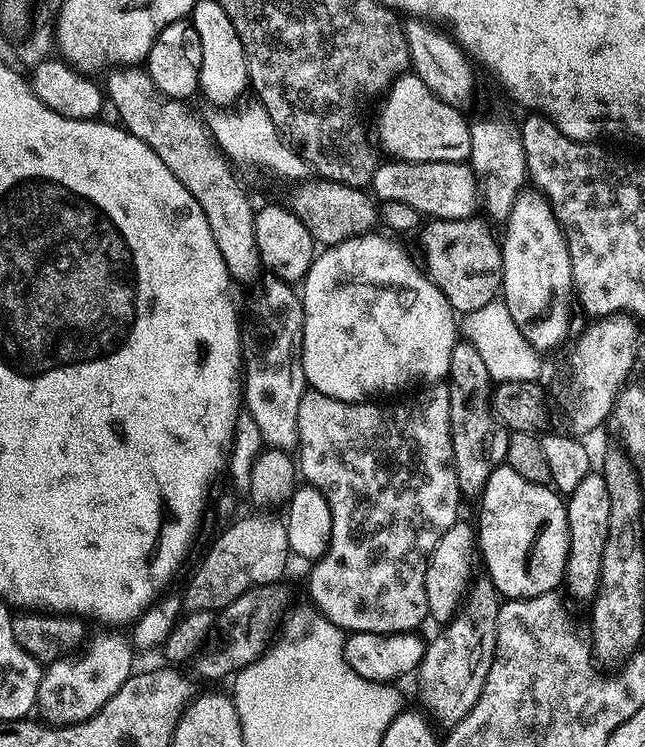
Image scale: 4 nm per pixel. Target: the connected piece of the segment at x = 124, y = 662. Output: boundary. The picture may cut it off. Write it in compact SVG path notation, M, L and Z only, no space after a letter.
M96 636L84 656L78 657L73 664L57 662L41 675L38 706L44 710L47 721L57 725L77 724L80 720L90 718L99 708L106 706L114 694L118 694L120 687L134 672L134 648L125 637L124 640L120 636Z

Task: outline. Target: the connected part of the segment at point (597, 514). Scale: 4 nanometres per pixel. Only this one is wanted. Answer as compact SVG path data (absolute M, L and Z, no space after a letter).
M593 470L574 486L574 490L567 497L568 509L568 561L564 571L564 584L568 588L569 597L577 596L585 602L591 601L600 584L600 570L602 568L602 550L608 537L610 522L610 494L606 490L606 482L599 471Z

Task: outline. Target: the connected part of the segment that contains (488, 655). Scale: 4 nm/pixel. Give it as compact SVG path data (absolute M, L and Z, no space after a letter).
M487 575L473 579L462 607L433 640L425 645L423 660L416 671L416 679L424 693L421 694L421 709L433 722L450 730L473 708L485 684L496 649L498 610L502 603L500 591Z

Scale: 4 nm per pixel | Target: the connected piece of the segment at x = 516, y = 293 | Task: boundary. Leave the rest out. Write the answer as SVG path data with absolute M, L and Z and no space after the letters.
M521 190L516 195L516 200L512 203L512 208L509 210L508 219L503 221L504 236L502 232L502 243L500 246L500 257L502 258L502 266L498 273L498 280L504 283L504 296L502 302L509 308L510 317L517 324L518 330L526 338L526 341L535 348L540 354L544 354L547 348L552 347L566 332L566 304L568 296L573 293L572 287L572 263L570 262L570 254L568 253L567 238L564 236L563 230L560 228L559 221L556 220L555 214L552 213L552 208L548 203L547 197L539 190Z

